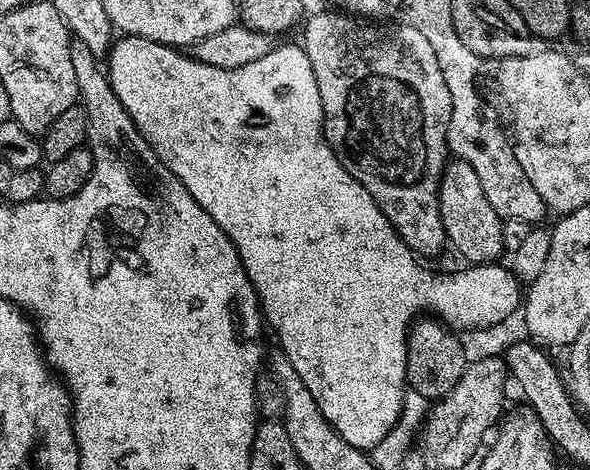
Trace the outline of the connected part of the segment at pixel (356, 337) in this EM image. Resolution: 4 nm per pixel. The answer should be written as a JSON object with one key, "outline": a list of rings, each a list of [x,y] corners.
{"outline":[[[120,35],[118,39],[112,43],[109,55],[105,60],[105,71],[107,77],[111,79],[111,86],[117,98],[121,100],[121,106],[125,106],[125,110],[129,114],[129,118],[133,122],[133,126],[145,138],[145,142],[153,150],[153,154],[157,154],[157,158],[166,168],[168,168],[177,179],[185,186],[185,190],[189,190],[189,194],[193,194],[193,198],[197,202],[197,206],[201,206],[201,210],[205,210],[205,214],[209,214],[209,218],[213,218],[213,222],[217,222],[217,226],[221,226],[221,230],[225,230],[225,234],[233,242],[233,246],[237,250],[237,254],[243,263],[245,274],[249,278],[249,282],[255,288],[256,294],[259,296],[259,307],[263,313],[263,318],[268,329],[275,331],[277,346],[289,358],[289,362],[293,362],[293,370],[297,370],[297,374],[301,374],[301,382],[305,382],[309,394],[313,394],[313,398],[319,403],[321,414],[329,422],[329,426],[336,434],[342,438],[346,444],[354,448],[362,448],[370,450],[377,446],[377,442],[381,442],[381,438],[385,438],[385,434],[389,434],[389,430],[393,430],[393,426],[399,417],[399,411],[403,405],[403,393],[406,378],[406,346],[407,336],[411,329],[411,325],[415,323],[420,314],[430,314],[434,319],[442,321],[448,328],[452,330],[460,330],[459,328],[491,328],[494,324],[499,324],[502,320],[507,320],[511,315],[518,313],[521,308],[521,290],[519,287],[521,281],[514,275],[510,267],[504,266],[502,263],[494,262],[489,264],[472,264],[463,266],[460,272],[430,272],[427,268],[422,268],[420,261],[412,252],[409,245],[403,241],[397,234],[397,230],[389,222],[389,218],[385,218],[385,214],[377,206],[377,202],[373,202],[373,198],[369,194],[369,190],[365,190],[365,186],[361,186],[361,182],[357,182],[357,178],[353,178],[353,174],[349,174],[349,170],[345,170],[345,166],[335,157],[335,152],[327,144],[327,139],[323,136],[323,111],[321,110],[321,94],[317,94],[317,78],[313,78],[313,66],[309,66],[309,54],[305,54],[305,50],[298,43],[283,44],[272,47],[269,54],[265,54],[265,58],[257,58],[257,62],[249,62],[249,66],[237,66],[236,68],[218,68],[217,66],[209,66],[205,62],[195,59],[194,56],[186,51],[180,50],[178,47],[169,44],[158,44],[149,38],[141,38],[140,36],[124,36]]]}

